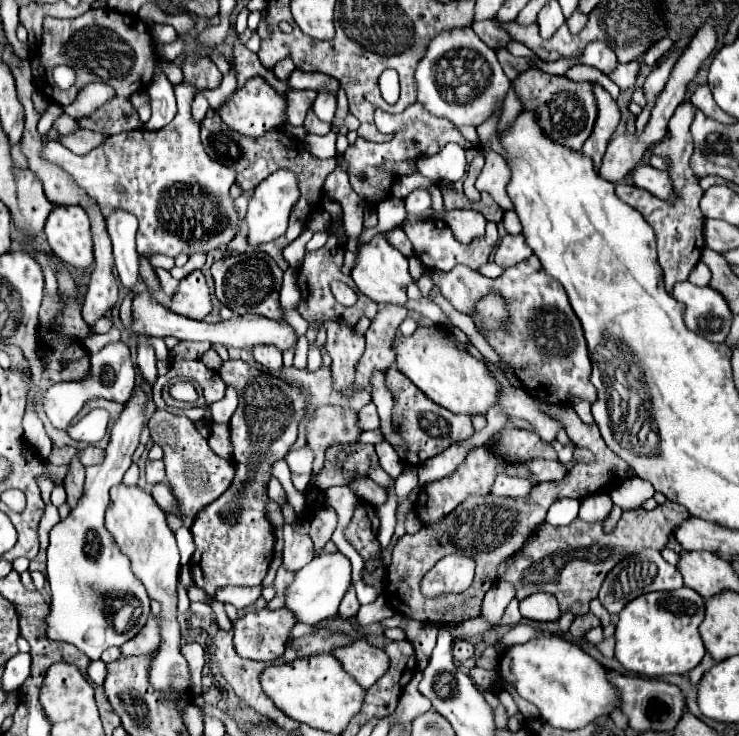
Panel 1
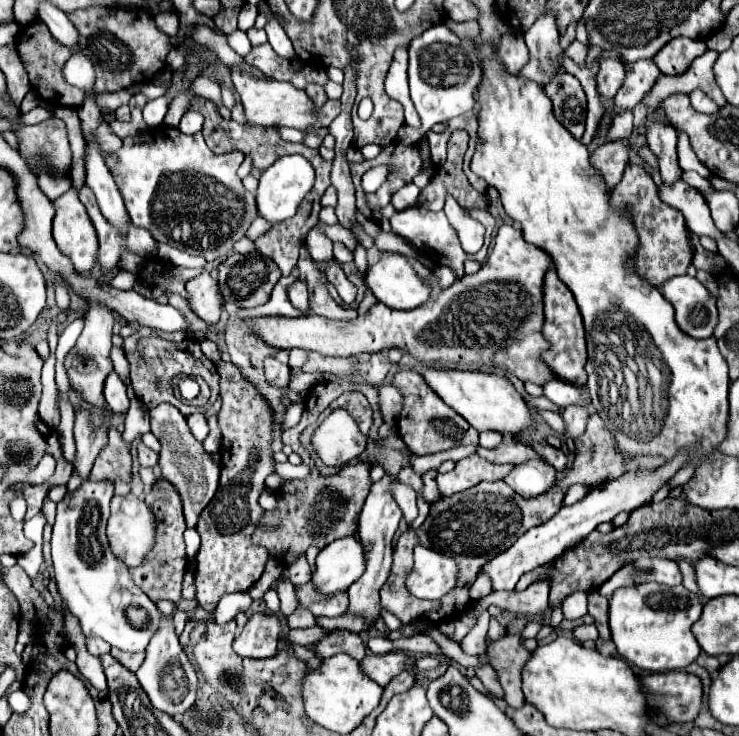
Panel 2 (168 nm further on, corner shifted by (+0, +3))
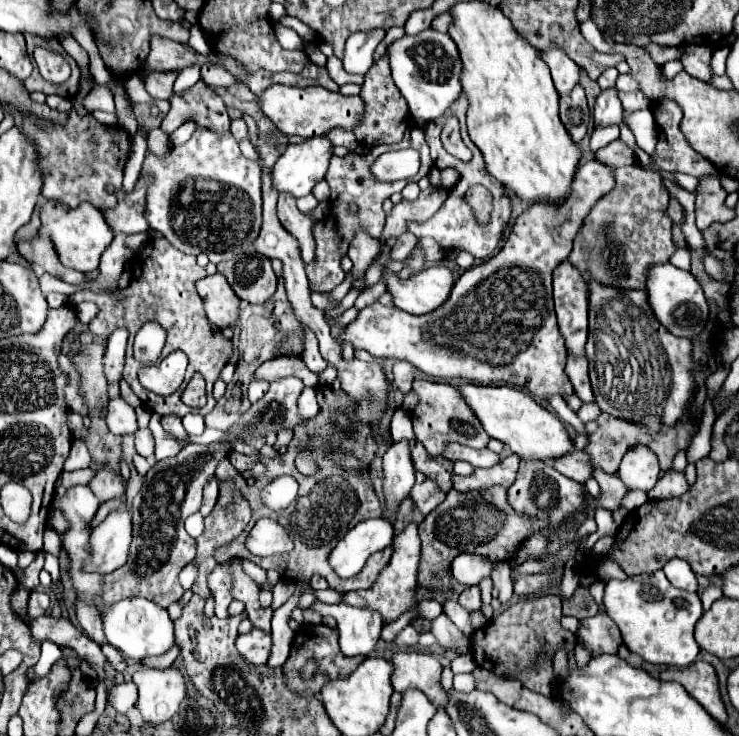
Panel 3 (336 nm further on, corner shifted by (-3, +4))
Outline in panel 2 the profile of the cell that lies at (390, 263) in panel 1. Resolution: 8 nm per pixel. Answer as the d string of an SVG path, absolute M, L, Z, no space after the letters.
M383 252L365 272L365 284L379 302L393 310L413 310L427 302L431 286L423 284L407 258L399 252Z

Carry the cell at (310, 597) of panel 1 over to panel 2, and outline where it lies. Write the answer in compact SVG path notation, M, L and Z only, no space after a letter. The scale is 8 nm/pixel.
M345 536L345 538L331 542L329 546L325 546L317 554L315 572L311 576L311 582L315 584L315 590L319 594L331 596L331 594L337 594L337 592L345 592L363 574L363 570L365 570L365 550L361 550L361 542L351 538L351 536Z

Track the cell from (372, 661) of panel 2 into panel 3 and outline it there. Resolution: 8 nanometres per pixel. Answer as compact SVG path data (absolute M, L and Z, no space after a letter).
M398 651L392 659L394 691L404 693L406 689L422 691L436 709L446 709L448 691L440 685L442 665L434 655L418 651Z

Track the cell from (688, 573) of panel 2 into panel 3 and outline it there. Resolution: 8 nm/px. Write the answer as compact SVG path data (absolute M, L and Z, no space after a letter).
M706 587L702 593L700 593L700 599L702 599L702 605L704 609L710 609L714 601L718 601L722 597L722 589L720 587Z

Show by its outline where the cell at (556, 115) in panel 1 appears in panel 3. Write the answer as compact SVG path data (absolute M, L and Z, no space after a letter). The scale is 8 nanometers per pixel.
M580 85L568 97L560 97L560 121L564 123L574 143L578 143L586 135L590 111L588 111L584 89Z

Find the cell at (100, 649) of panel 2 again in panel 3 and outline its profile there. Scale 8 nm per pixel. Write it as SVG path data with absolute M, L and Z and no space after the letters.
M76 599L76 617L78 617L84 633L92 641L96 641L100 645L106 641L104 627L102 627L102 615L100 615L100 611L94 605L88 605L88 601Z

